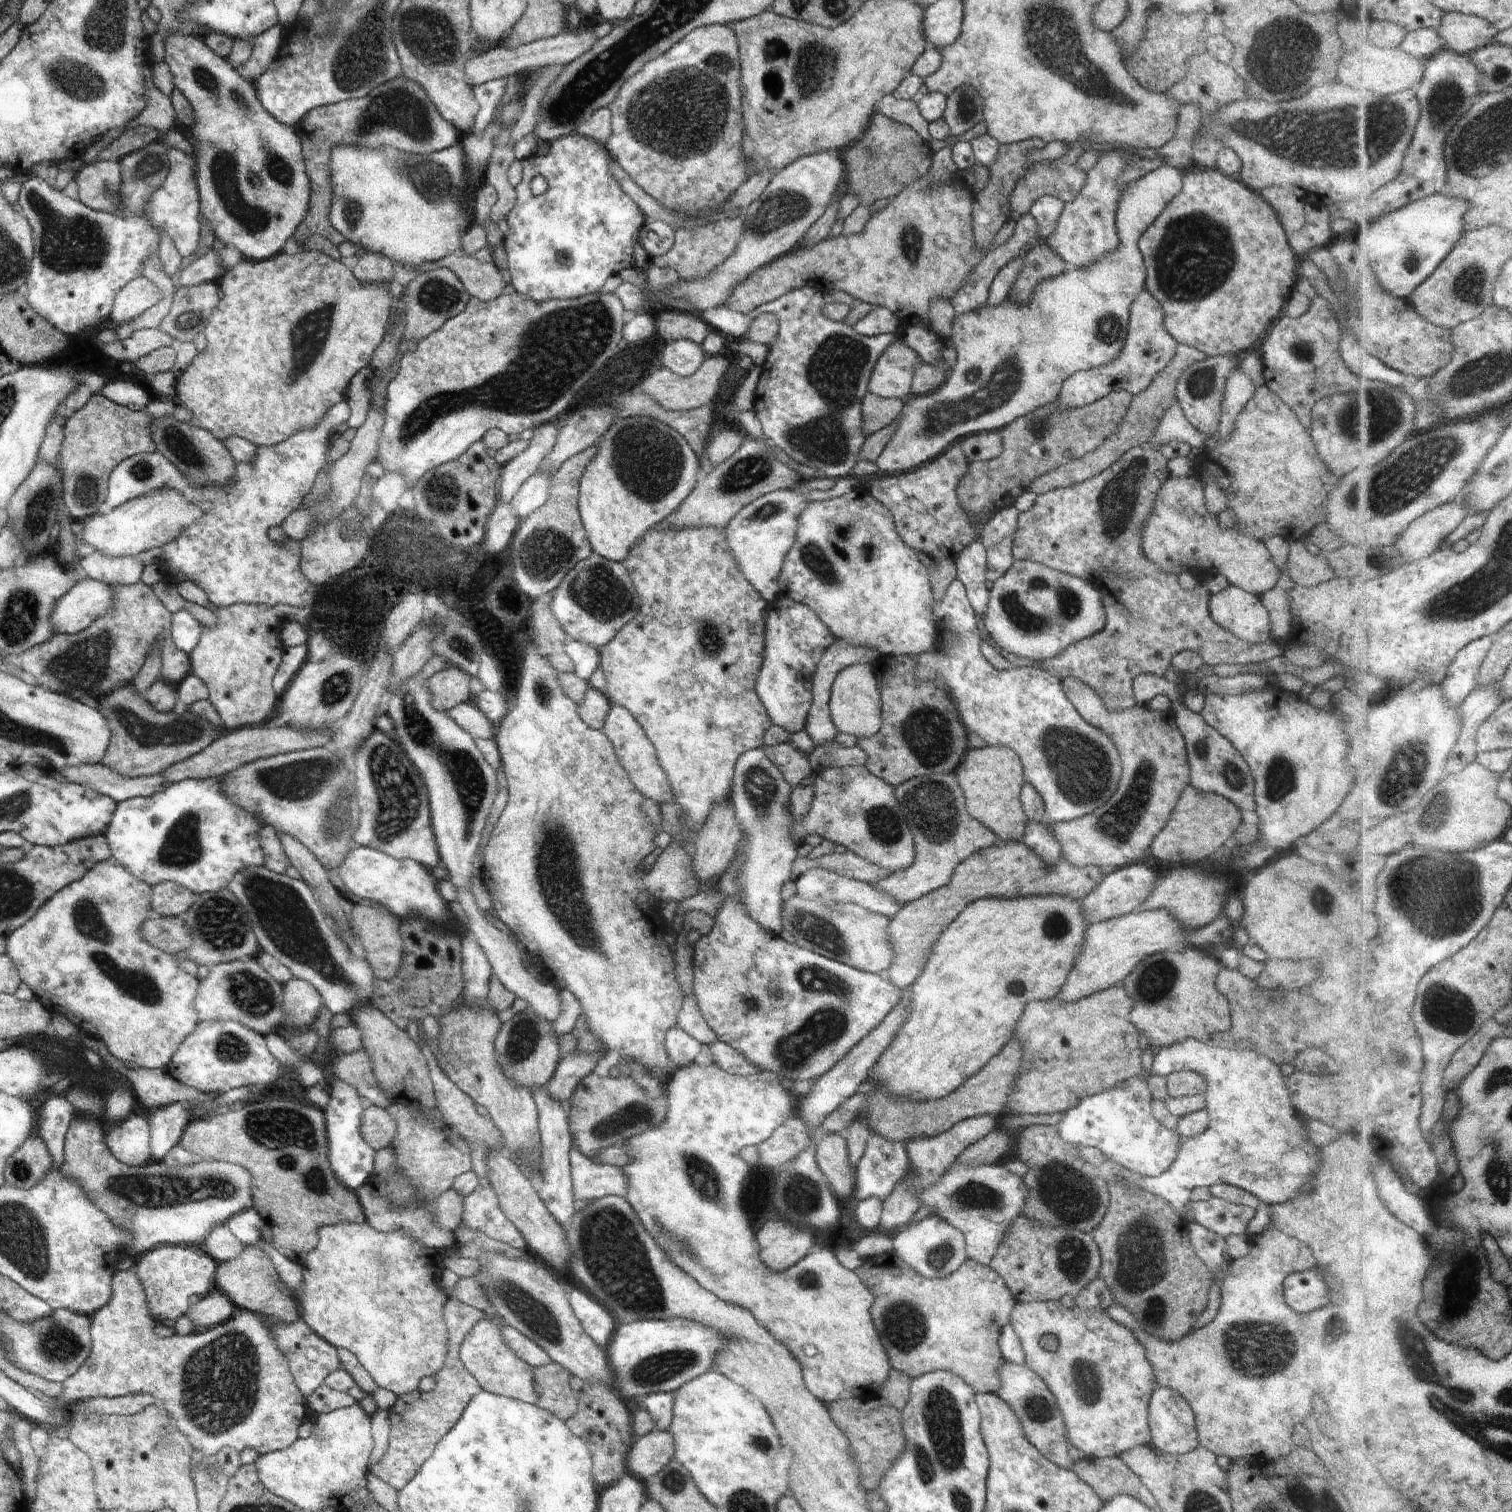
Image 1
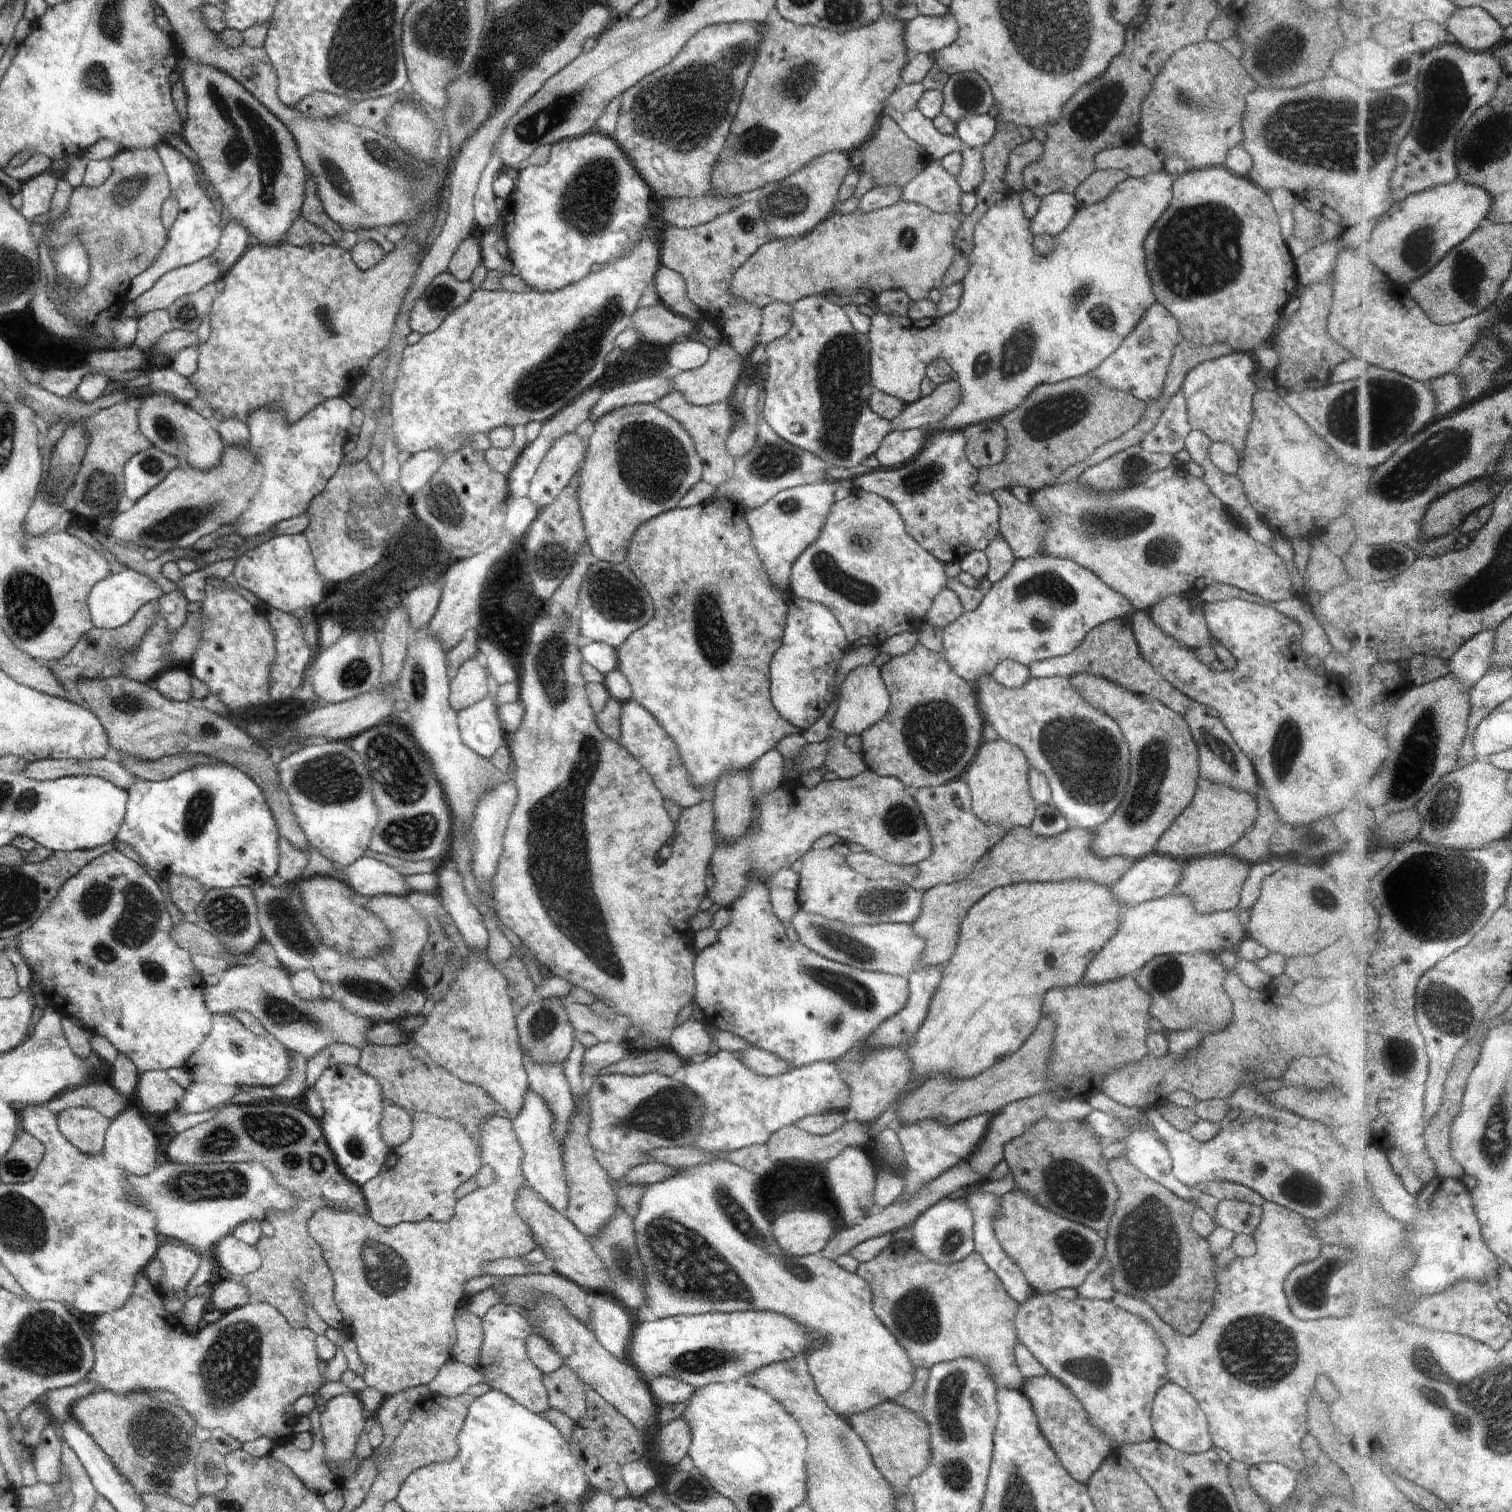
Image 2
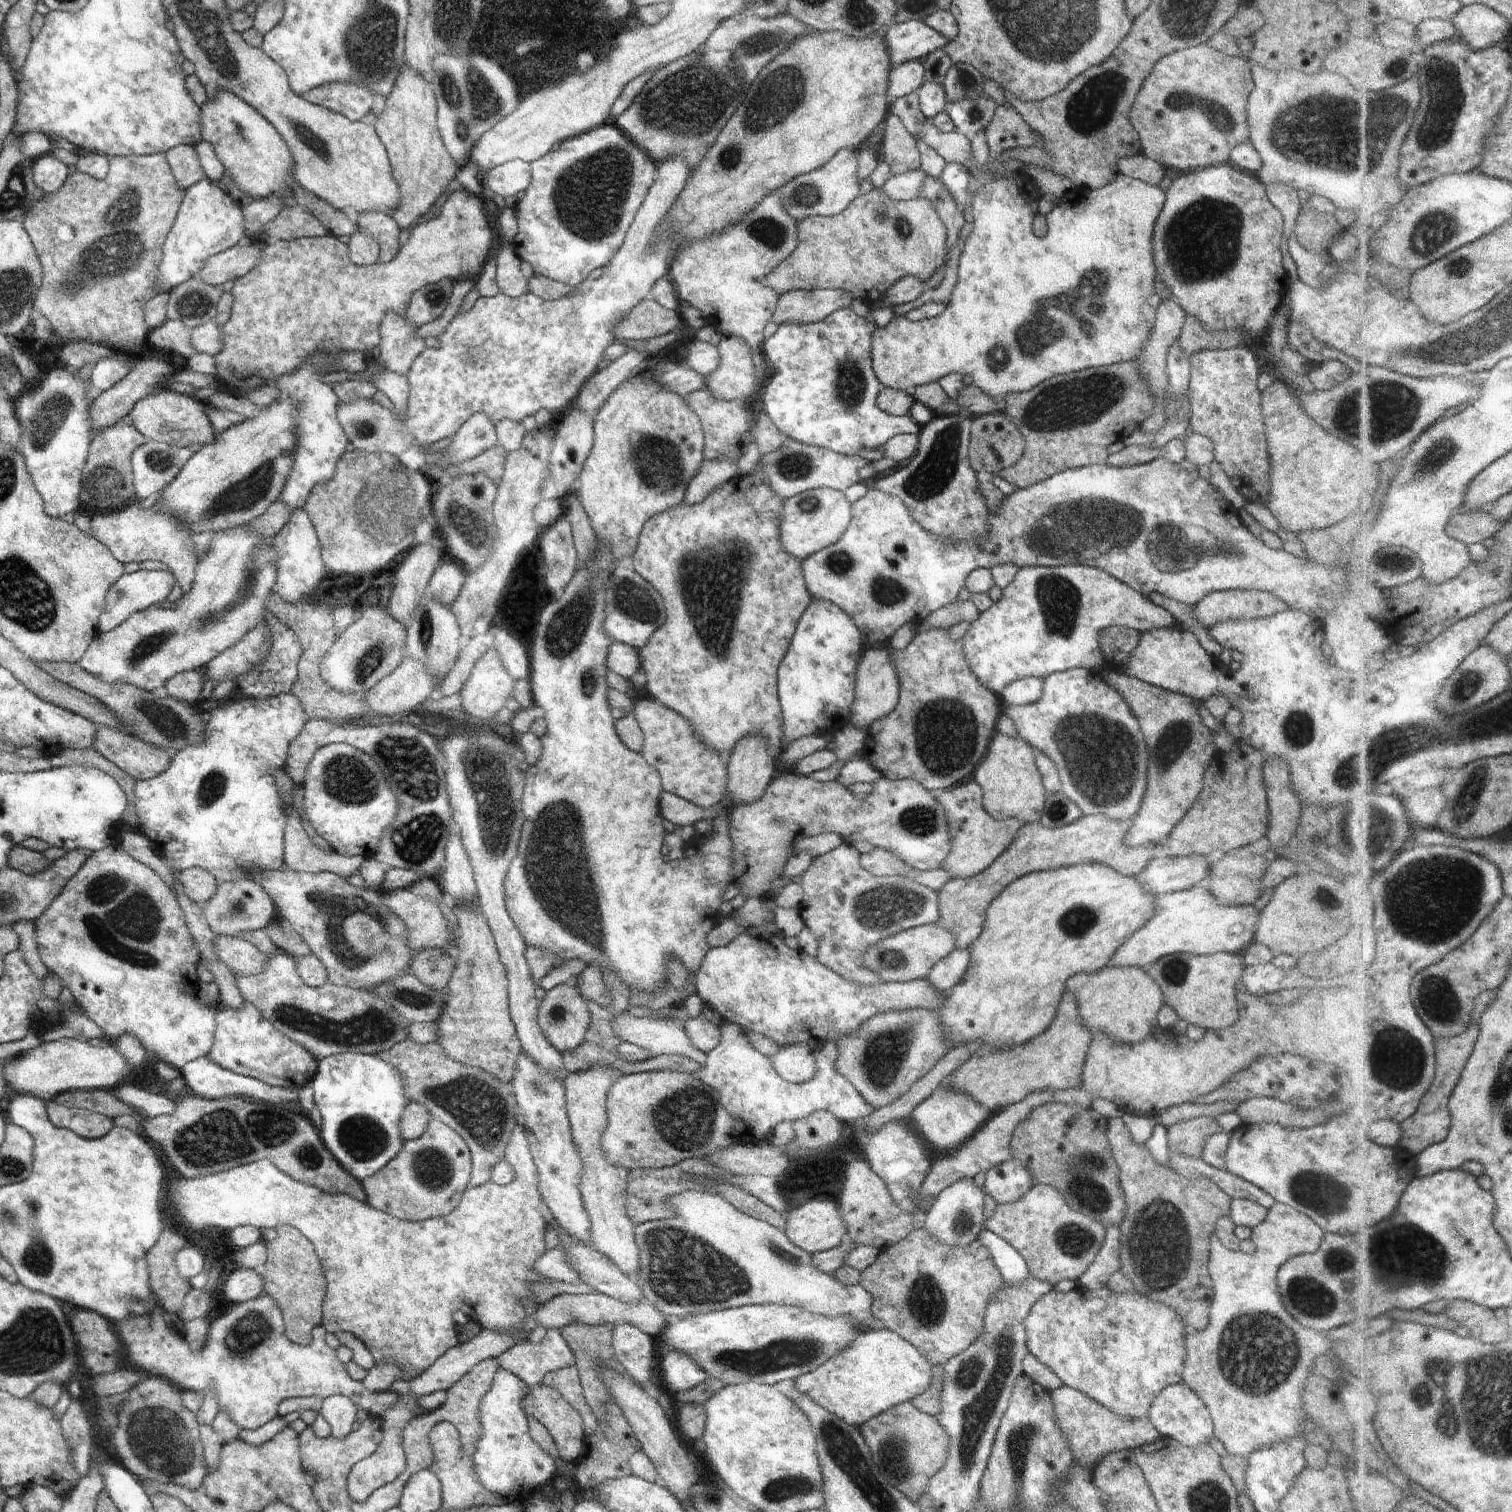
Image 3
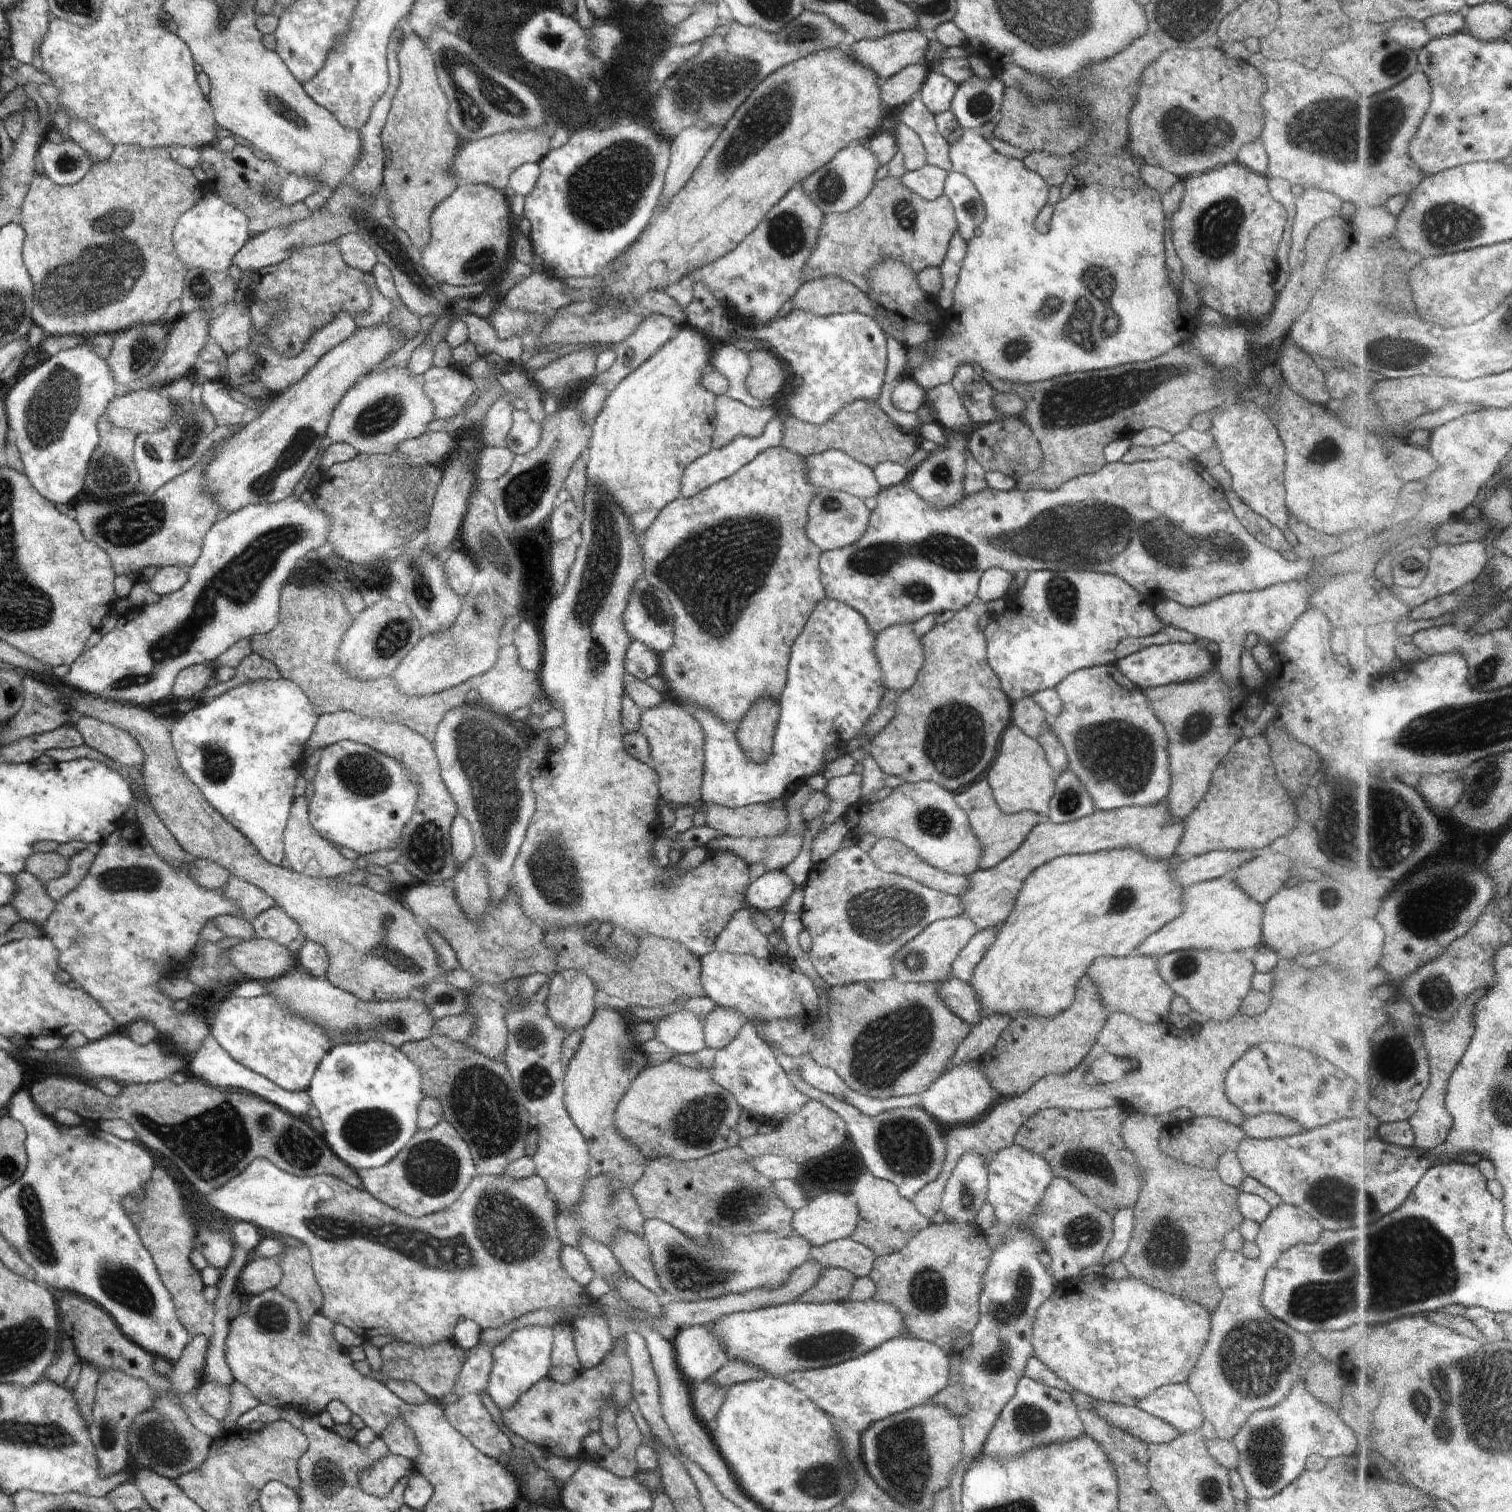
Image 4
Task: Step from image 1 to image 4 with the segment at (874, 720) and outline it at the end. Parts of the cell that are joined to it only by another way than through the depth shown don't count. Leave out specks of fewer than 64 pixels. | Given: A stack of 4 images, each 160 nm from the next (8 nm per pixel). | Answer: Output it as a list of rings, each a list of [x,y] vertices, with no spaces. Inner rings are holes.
[[[913,623],[895,624],[876,635],[875,653],[883,670],[884,686],[887,690],[892,689],[901,694],[916,682],[918,671],[924,664],[925,650],[921,638],[914,633]]]

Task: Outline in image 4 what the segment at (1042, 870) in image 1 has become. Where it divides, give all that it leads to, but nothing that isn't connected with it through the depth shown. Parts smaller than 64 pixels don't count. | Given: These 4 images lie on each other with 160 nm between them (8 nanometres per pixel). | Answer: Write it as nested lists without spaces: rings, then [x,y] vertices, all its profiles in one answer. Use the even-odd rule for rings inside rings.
[[[1166,801],[1111,811],[1096,809],[1088,816],[1062,824],[1040,823],[1030,831],[1018,850],[1000,864],[991,869],[978,869],[968,876],[971,886],[958,897],[963,902],[962,915],[968,917],[979,930],[1000,926],[1012,912],[1026,877],[1044,863],[1064,855],[1090,854],[1124,847],[1136,847],[1154,860],[1168,860],[1176,854],[1184,831],[1184,821],[1171,821]]]

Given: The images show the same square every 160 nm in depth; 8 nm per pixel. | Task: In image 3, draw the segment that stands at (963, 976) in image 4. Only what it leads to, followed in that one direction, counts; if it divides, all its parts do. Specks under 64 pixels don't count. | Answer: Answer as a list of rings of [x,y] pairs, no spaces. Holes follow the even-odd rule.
[[[968,948],[954,949],[928,971],[926,980],[946,994],[950,988],[962,980],[970,955]]]

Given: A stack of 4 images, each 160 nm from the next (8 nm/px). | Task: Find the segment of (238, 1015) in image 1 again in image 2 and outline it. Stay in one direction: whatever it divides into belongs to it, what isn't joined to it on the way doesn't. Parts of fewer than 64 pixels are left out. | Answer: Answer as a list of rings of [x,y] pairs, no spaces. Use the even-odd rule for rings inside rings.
[[[256,962],[254,965],[230,965],[224,972],[218,975],[218,984],[205,985],[203,994],[206,1006],[213,1015],[215,1014],[234,1014],[236,1011],[243,1010],[261,1022],[265,1030],[276,1040],[279,1040],[288,1051],[296,1051],[309,1061],[313,1059],[321,1050],[328,1048],[331,1044],[344,1043],[360,1050],[366,1045],[371,1044],[371,1032],[374,1020],[370,1017],[361,1017],[354,1013],[349,1013],[336,999],[316,999],[313,1001],[303,1001],[291,987],[291,975],[282,967],[273,967]]]

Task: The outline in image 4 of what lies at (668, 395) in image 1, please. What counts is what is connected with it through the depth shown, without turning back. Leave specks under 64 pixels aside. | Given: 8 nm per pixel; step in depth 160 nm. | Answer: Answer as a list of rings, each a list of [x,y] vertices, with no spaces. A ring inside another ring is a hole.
[[[757,349],[748,354],[751,371],[745,386],[754,398],[768,404],[783,394],[785,372],[778,357],[768,349]]]

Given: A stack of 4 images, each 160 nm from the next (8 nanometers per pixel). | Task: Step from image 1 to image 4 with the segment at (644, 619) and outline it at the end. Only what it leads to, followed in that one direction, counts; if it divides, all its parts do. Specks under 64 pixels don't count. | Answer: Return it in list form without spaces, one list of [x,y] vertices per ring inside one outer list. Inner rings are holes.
[[[772,447],[756,455],[752,462],[740,467],[730,478],[721,480],[696,496],[669,502],[642,534],[644,576],[646,580],[658,587],[669,598],[673,610],[673,647],[659,656],[659,674],[666,680],[670,692],[674,692],[686,704],[698,705],[710,709],[726,724],[738,722],[748,709],[762,697],[778,700],[787,681],[787,668],[794,641],[802,632],[814,607],[825,597],[825,590],[820,580],[821,568],[819,558],[822,551],[807,535],[805,527],[809,523],[808,507],[817,491],[809,485],[807,464],[802,455],[789,451],[786,447]]]

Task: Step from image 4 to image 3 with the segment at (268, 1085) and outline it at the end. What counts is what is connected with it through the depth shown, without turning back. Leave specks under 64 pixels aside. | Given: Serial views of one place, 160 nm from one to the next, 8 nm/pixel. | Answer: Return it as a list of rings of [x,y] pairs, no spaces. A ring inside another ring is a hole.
[[[208,1055],[197,1058],[190,1061],[187,1065],[184,1065],[179,1072],[181,1077],[186,1081],[186,1084],[193,1090],[193,1094],[205,1099],[218,1098],[227,1096],[241,1096],[257,1102],[262,1101],[270,1103],[271,1105],[282,1107],[282,1104],[294,1104],[296,1100],[299,1100],[297,1091],[287,1088],[274,1088],[274,1086],[268,1086],[261,1080],[254,1080],[254,1077],[244,1076],[235,1073],[233,1070],[228,1070],[223,1066],[220,1066],[216,1061],[210,1060]]]

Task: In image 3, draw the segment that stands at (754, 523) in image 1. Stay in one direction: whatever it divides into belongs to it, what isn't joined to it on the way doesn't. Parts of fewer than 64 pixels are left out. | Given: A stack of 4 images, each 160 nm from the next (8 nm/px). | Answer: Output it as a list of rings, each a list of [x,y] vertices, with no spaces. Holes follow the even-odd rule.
[[[822,487],[812,489],[784,501],[779,524],[781,547],[791,556],[804,560],[811,554],[842,538],[853,515],[853,506],[843,492]]]

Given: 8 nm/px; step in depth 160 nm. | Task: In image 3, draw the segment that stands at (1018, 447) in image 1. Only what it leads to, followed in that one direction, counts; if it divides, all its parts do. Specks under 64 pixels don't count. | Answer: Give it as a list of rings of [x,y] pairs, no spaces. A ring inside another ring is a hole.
[[[1132,361],[1056,375],[1043,380],[1030,390],[1008,393],[1002,398],[1001,411],[1021,430],[1025,438],[1025,451],[1014,466],[1001,470],[996,475],[1018,489],[1025,489],[1068,469],[1104,464],[1110,455],[1107,448],[1139,429],[1151,416],[1154,407],[1155,400],[1149,391],[1149,384],[1141,377],[1139,366]]]

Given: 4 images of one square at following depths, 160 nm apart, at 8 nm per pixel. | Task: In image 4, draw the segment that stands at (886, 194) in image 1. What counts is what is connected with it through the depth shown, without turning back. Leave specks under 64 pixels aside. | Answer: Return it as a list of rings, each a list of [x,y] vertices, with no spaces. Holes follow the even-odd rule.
[[[901,122],[896,126],[895,139],[907,171],[917,171],[927,164],[926,151],[920,137],[906,123]]]

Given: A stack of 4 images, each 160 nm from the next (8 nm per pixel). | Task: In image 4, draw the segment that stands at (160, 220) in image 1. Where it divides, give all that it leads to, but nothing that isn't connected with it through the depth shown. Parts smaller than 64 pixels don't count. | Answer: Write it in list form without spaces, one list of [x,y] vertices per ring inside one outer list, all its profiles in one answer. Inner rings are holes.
[[[203,189],[201,199],[185,212],[172,231],[174,252],[188,269],[206,269],[212,272],[227,271],[235,254],[250,240],[246,215],[218,195]]]

